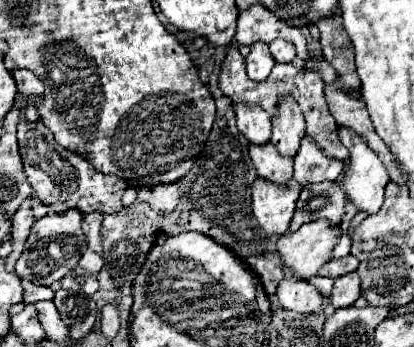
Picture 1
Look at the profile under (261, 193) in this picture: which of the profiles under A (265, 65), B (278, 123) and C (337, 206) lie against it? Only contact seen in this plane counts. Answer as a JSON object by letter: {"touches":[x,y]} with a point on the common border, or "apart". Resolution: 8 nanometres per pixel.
{"A":"apart","B":"apart","C":{"touches":[294,209]}}

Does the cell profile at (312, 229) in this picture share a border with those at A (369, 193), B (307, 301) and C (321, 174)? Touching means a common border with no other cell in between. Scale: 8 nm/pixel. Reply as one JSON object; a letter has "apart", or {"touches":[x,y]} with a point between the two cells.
{"A":"apart","B":{"touches":[300,277]},"C":"apart"}

